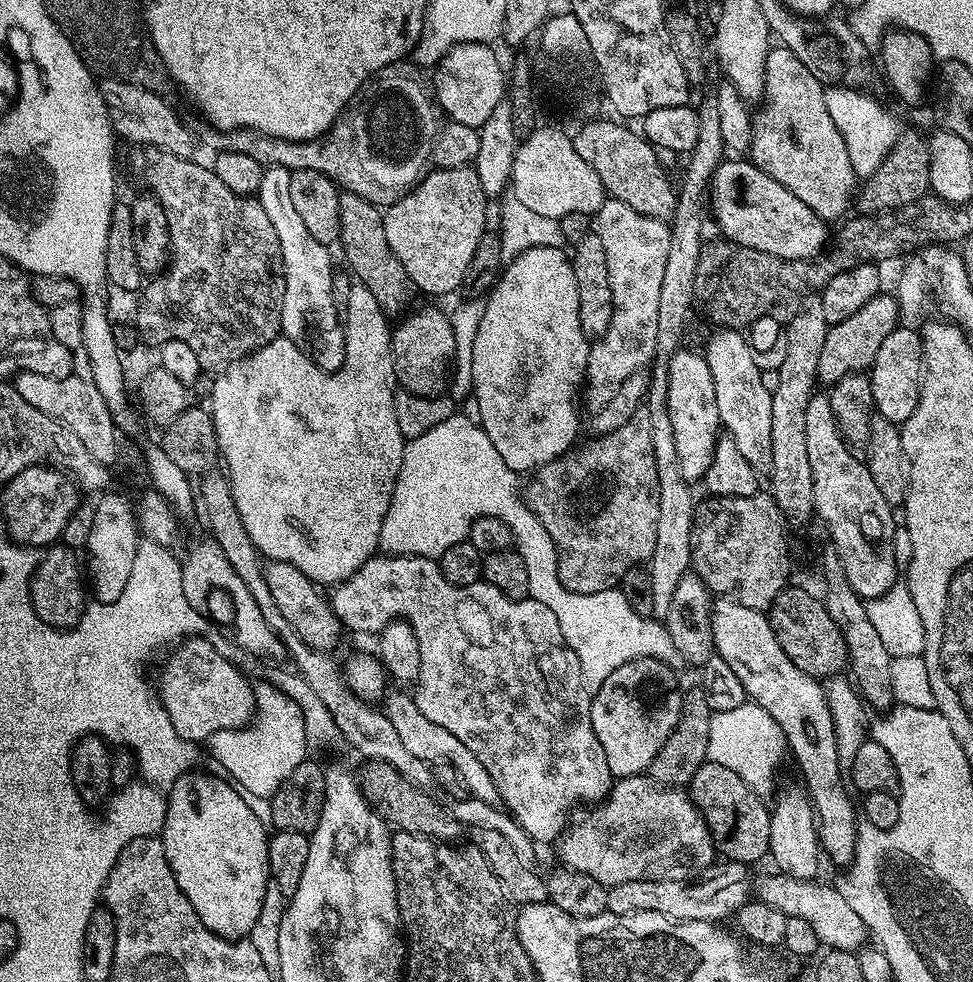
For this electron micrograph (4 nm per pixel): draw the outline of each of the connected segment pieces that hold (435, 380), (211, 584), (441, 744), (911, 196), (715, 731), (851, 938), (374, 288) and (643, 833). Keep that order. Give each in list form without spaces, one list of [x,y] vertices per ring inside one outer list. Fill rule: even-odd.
[[[420,308],[417,312],[410,312],[400,325],[392,328],[392,365],[397,385],[410,394],[439,396],[445,391],[448,359],[452,360],[456,355],[449,313],[440,308]]]
[[[206,540],[196,545],[188,554],[185,555],[182,568],[182,591],[185,592],[186,602],[193,606],[194,610],[205,613],[210,602],[212,590],[218,588],[225,590],[226,593],[233,596],[234,606],[234,642],[241,651],[248,651],[258,656],[268,658],[278,658],[285,655],[284,644],[270,630],[270,626],[262,617],[262,612],[258,607],[258,602],[254,599],[254,594],[246,587],[246,582],[238,577],[230,562],[226,561],[226,554],[218,546],[216,541]]]
[[[389,691],[383,697],[382,711],[384,717],[390,722],[390,726],[394,726],[394,731],[398,734],[402,746],[406,746],[406,751],[409,754],[414,754],[414,758],[431,762],[433,765],[449,764],[454,766],[454,770],[460,775],[463,791],[471,799],[481,800],[495,806],[499,805],[498,790],[486,774],[486,768],[482,766],[482,762],[478,762],[478,758],[474,758],[472,751],[462,742],[458,742],[458,738],[454,738],[454,734],[450,734],[450,730],[445,730],[442,726],[430,722],[430,718],[426,718],[422,714],[422,710],[418,710],[415,699],[409,693],[407,696],[404,692],[391,692]]]
[[[904,130],[894,142],[894,146],[882,162],[882,166],[878,166],[878,170],[874,170],[874,174],[859,185],[854,204],[861,213],[879,214],[906,206],[907,203],[914,202],[929,192],[930,150],[928,149],[928,136],[925,133]]]
[[[745,702],[734,710],[713,712],[708,759],[722,766],[730,766],[730,770],[734,770],[734,774],[738,774],[738,778],[742,778],[742,782],[750,786],[750,790],[765,798],[771,797],[774,792],[772,783],[776,780],[776,767],[783,762],[784,756],[786,760],[784,731],[762,706]]]
[[[773,871],[772,876],[756,876],[754,880],[754,896],[763,904],[774,906],[774,910],[782,910],[788,918],[806,918],[806,922],[814,934],[818,934],[821,945],[829,949],[837,948],[843,952],[855,952],[869,943],[870,933],[866,922],[858,918],[851,908],[850,902],[842,898],[839,887],[820,884],[819,879],[799,880],[790,878],[782,872]]]
[[[344,190],[340,193],[340,239],[339,247],[344,247],[344,260],[347,271],[359,283],[364,284],[370,290],[370,294],[374,294],[374,298],[384,309],[385,313],[393,314],[392,312],[403,313],[405,311],[404,304],[408,304],[414,295],[411,280],[408,279],[406,270],[402,266],[402,262],[398,262],[398,258],[394,254],[394,250],[390,250],[390,242],[386,242],[386,230],[384,229],[384,212],[381,209],[376,209],[370,201],[367,200],[367,195],[361,194],[356,190]]]
[[[644,774],[619,777],[603,800],[575,816],[576,821],[571,821],[559,837],[559,863],[590,874],[605,886],[680,878],[687,868],[700,874],[711,869],[712,859],[718,856],[712,832],[691,795],[678,788],[665,788]]]

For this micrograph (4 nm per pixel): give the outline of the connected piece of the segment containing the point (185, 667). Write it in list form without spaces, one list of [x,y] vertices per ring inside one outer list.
[[[185,638],[167,653],[168,661],[160,672],[158,695],[174,730],[182,738],[193,742],[204,742],[210,734],[218,730],[236,730],[246,728],[256,714],[256,693],[253,685],[232,665],[233,661],[223,651],[215,648],[208,638]]]

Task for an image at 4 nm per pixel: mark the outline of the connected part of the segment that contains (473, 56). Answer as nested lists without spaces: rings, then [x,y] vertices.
[[[456,44],[448,51],[445,56],[440,59],[439,64],[436,65],[434,69],[434,75],[436,75],[436,92],[434,88],[434,100],[437,105],[442,109],[444,107],[444,112],[449,121],[453,124],[465,124],[466,126],[470,126],[471,128],[475,128],[479,130],[484,123],[486,122],[486,118],[490,118],[490,114],[494,114],[494,106],[498,106],[505,99],[506,96],[506,72],[500,69],[500,60],[496,57],[495,47],[492,44]]]

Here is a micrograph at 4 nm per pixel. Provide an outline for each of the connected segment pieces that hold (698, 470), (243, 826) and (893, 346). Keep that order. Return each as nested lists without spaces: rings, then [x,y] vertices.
[[[679,350],[672,354],[669,364],[669,414],[682,478],[689,482],[703,481],[710,458],[714,458],[722,425],[718,398],[714,396],[714,378],[710,378],[710,366],[701,353],[699,356],[696,352]]]
[[[200,771],[187,772],[167,789],[168,813],[162,833],[166,862],[170,862],[170,870],[174,870],[174,878],[182,894],[186,894],[201,922],[223,940],[235,942],[249,935],[262,908],[263,895],[266,894],[270,879],[269,833],[264,832],[264,824],[256,817],[255,810],[247,804],[249,801],[223,775],[211,776],[208,772]]]
[[[897,326],[878,349],[878,358],[874,358],[870,375],[875,415],[897,426],[908,421],[920,401],[920,382],[924,378],[924,341],[921,333],[912,326]]]

